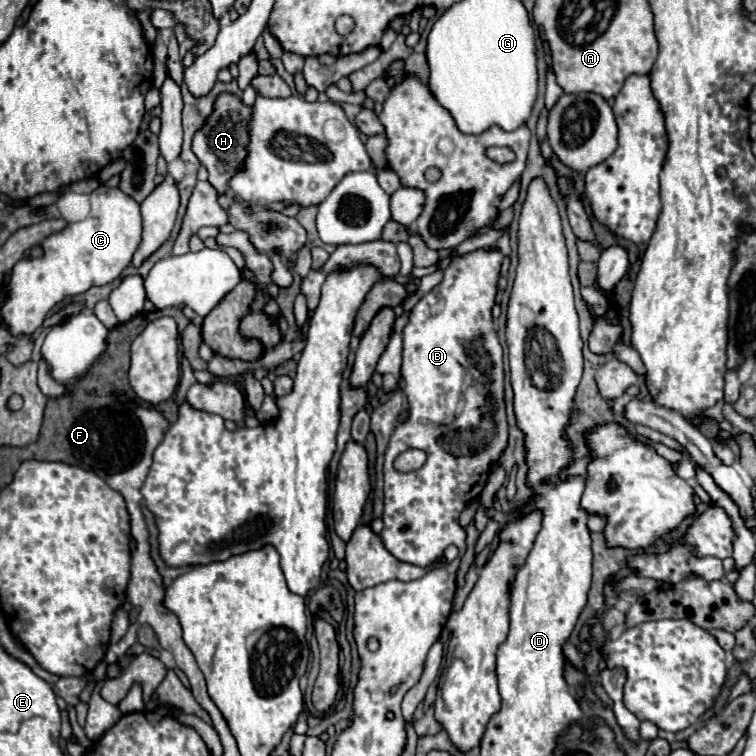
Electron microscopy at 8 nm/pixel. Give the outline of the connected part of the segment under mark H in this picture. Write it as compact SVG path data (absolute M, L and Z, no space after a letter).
M220 94L220 98L214 104L212 116L206 120L204 128L194 134L192 140L192 150L200 158L200 162L208 168L210 176L208 182L218 190L218 192L230 192L228 190L228 180L232 174L238 170L240 162L246 156L246 144L248 144L248 120L250 120L250 108L240 102L240 96L230 96L230 94Z

